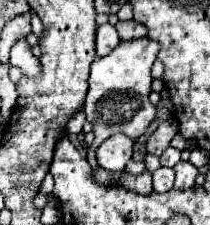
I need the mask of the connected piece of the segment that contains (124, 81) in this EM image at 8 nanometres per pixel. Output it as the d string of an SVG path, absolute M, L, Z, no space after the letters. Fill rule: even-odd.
M147 37L121 41L109 55L97 57L91 65L89 91L85 99L85 115L93 123L93 149L115 133L125 133L133 141L139 139L149 123L155 119L155 105L149 101L151 93L151 65L157 59L159 45Z

